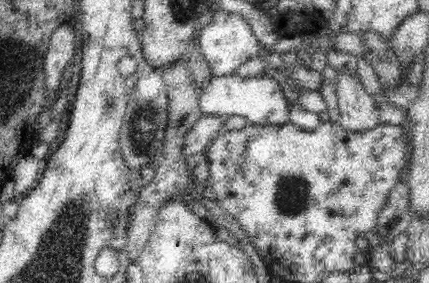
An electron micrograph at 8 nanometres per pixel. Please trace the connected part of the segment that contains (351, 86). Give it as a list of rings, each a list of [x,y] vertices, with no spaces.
[[[337,70],[335,93],[340,110],[336,120],[344,131],[362,133],[380,125],[380,109],[355,72]]]

